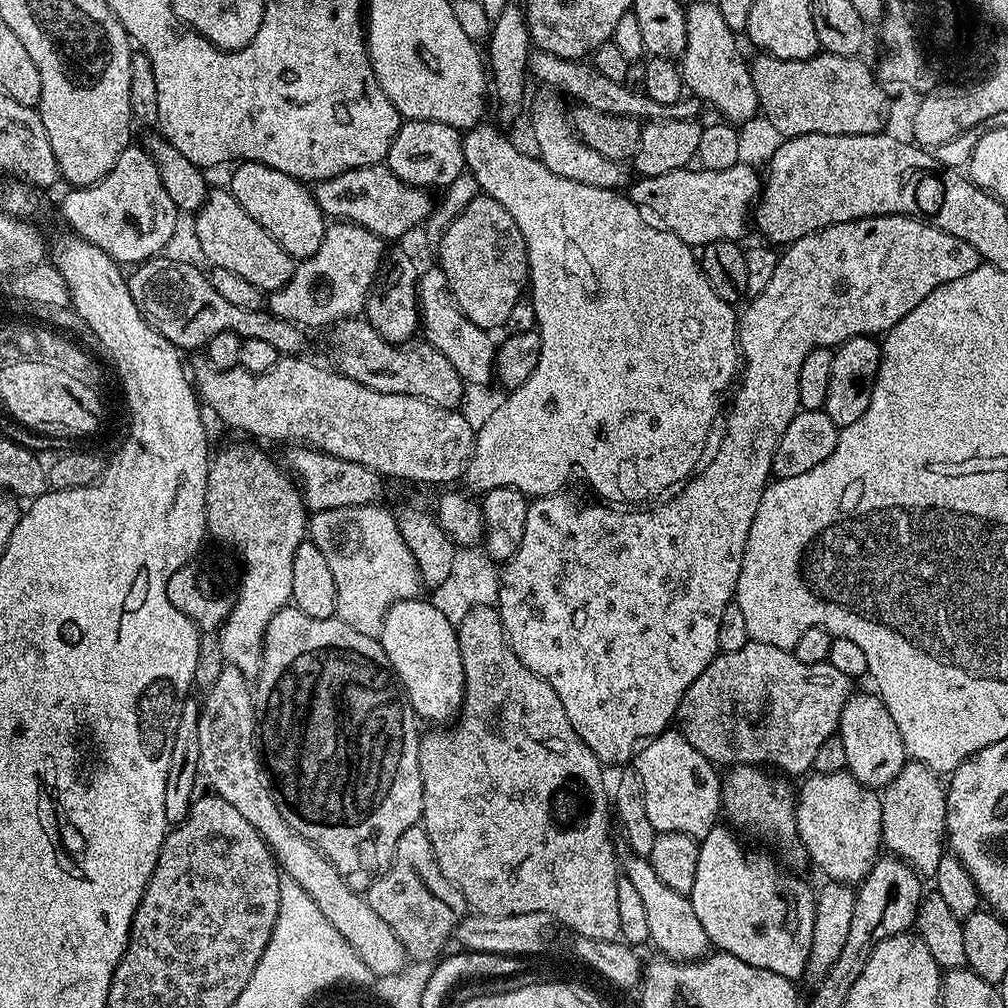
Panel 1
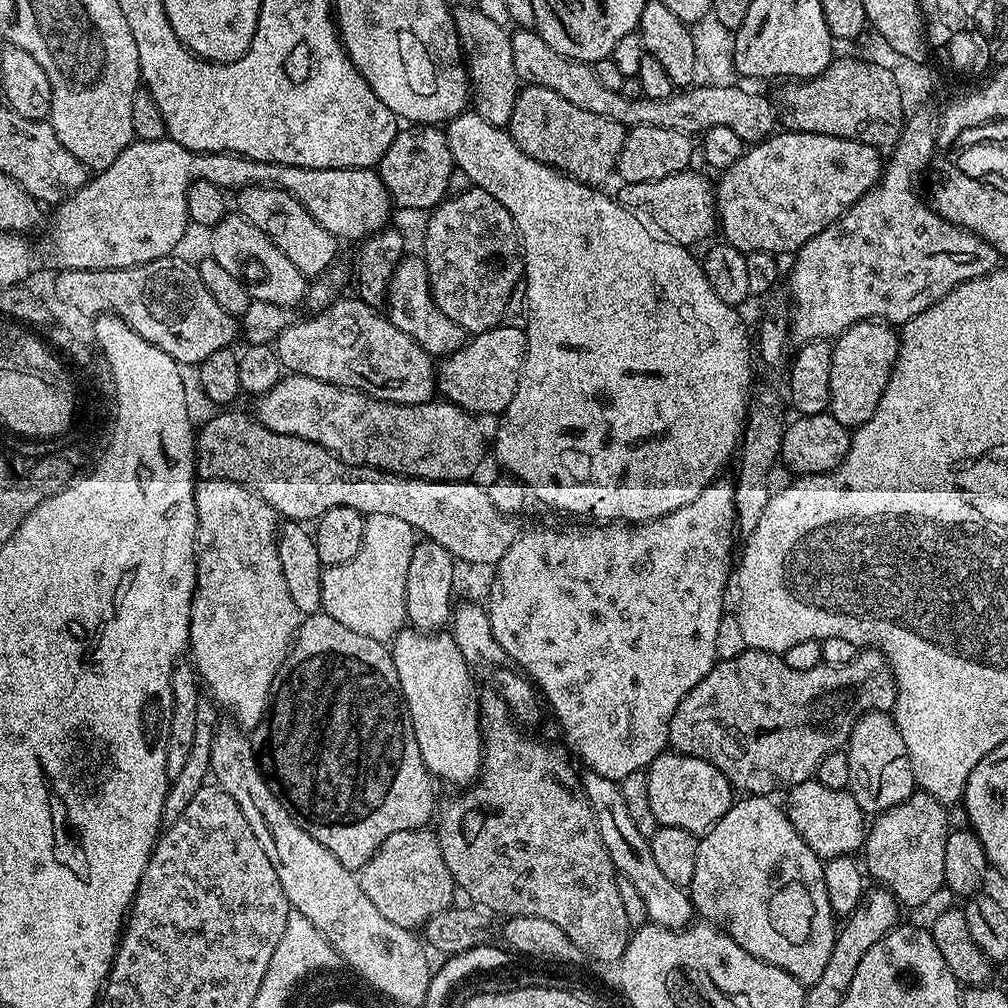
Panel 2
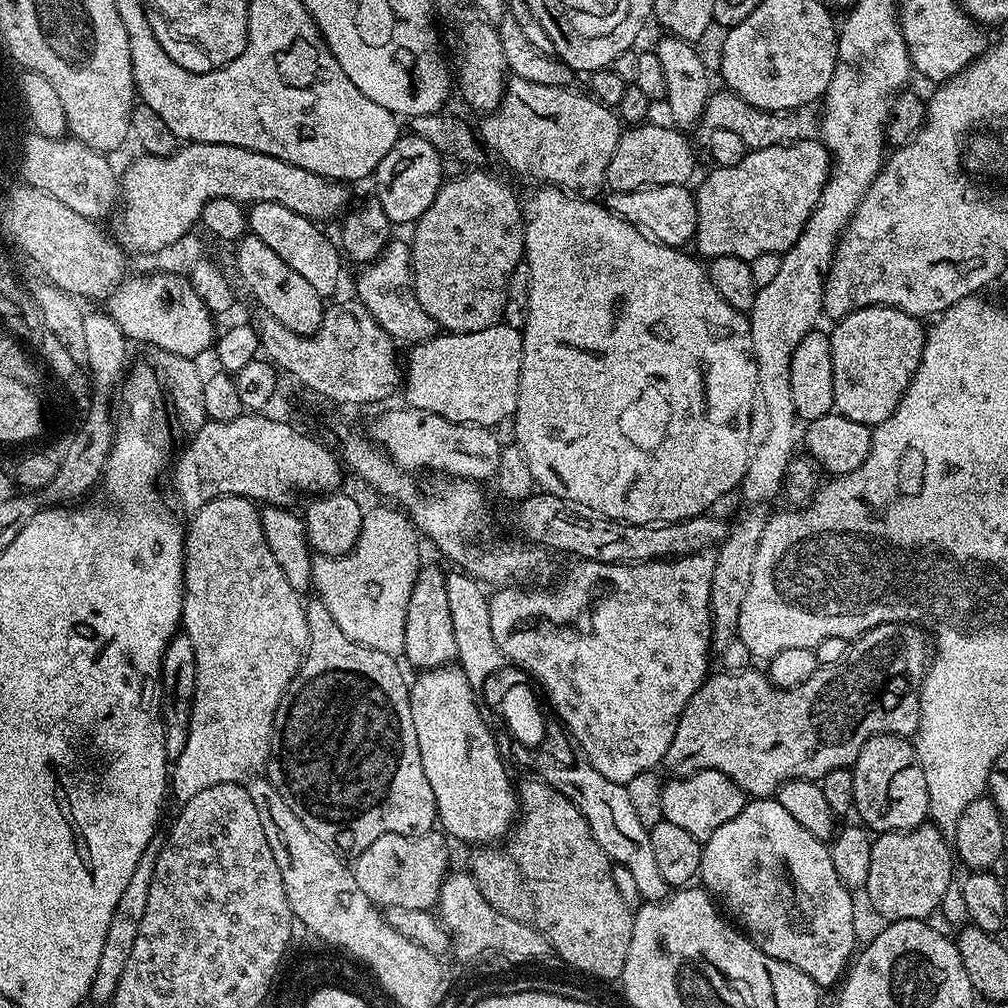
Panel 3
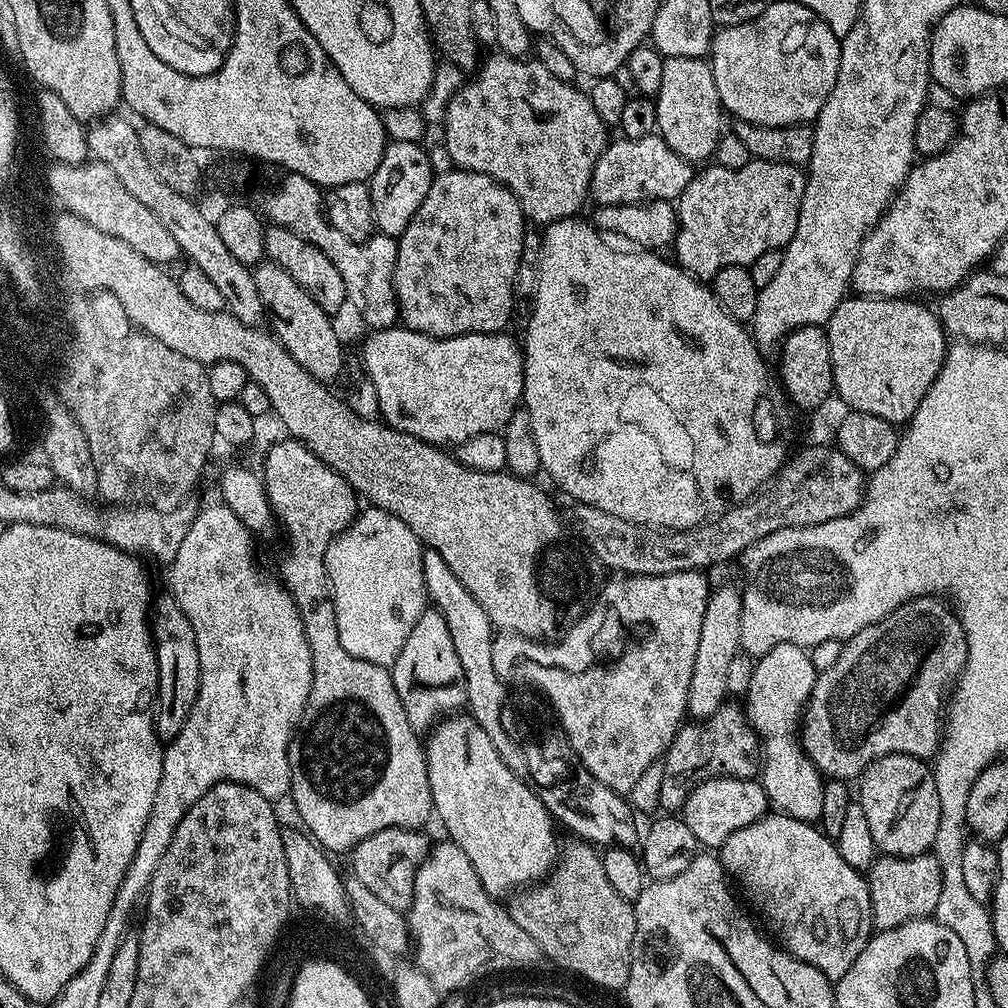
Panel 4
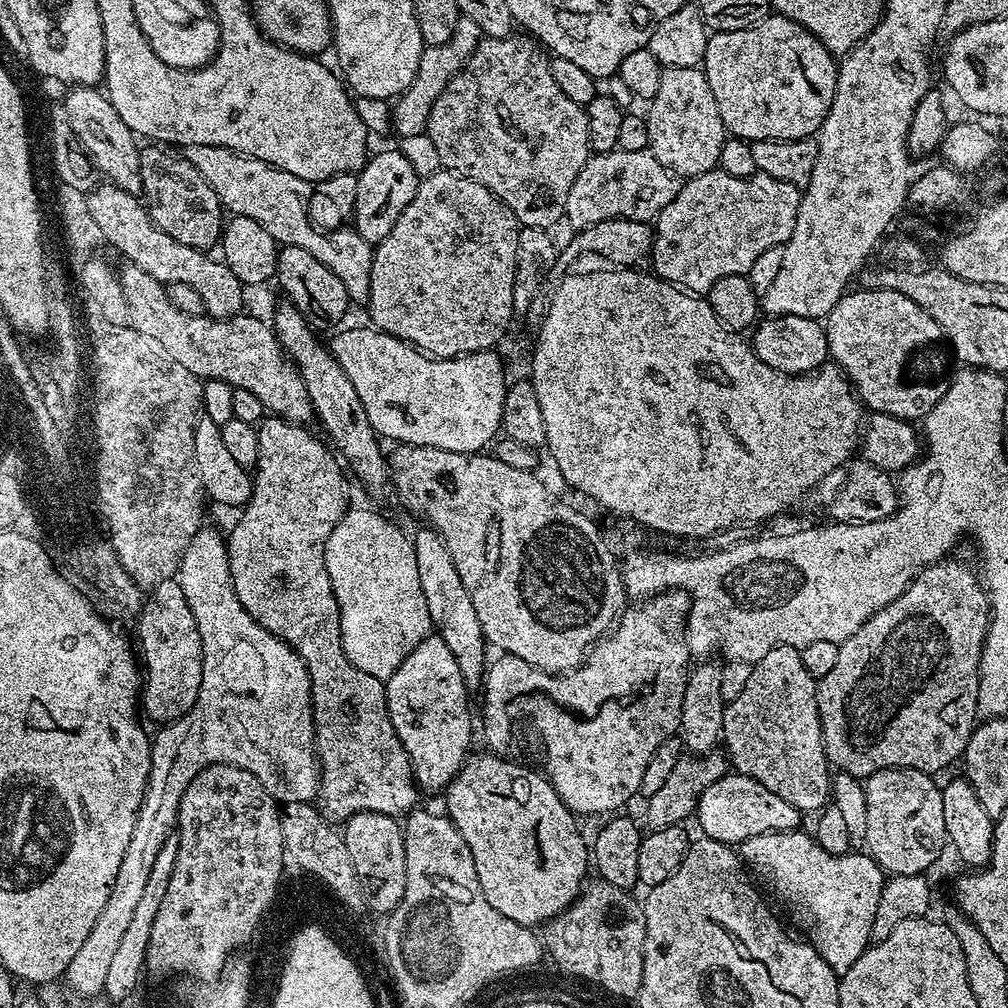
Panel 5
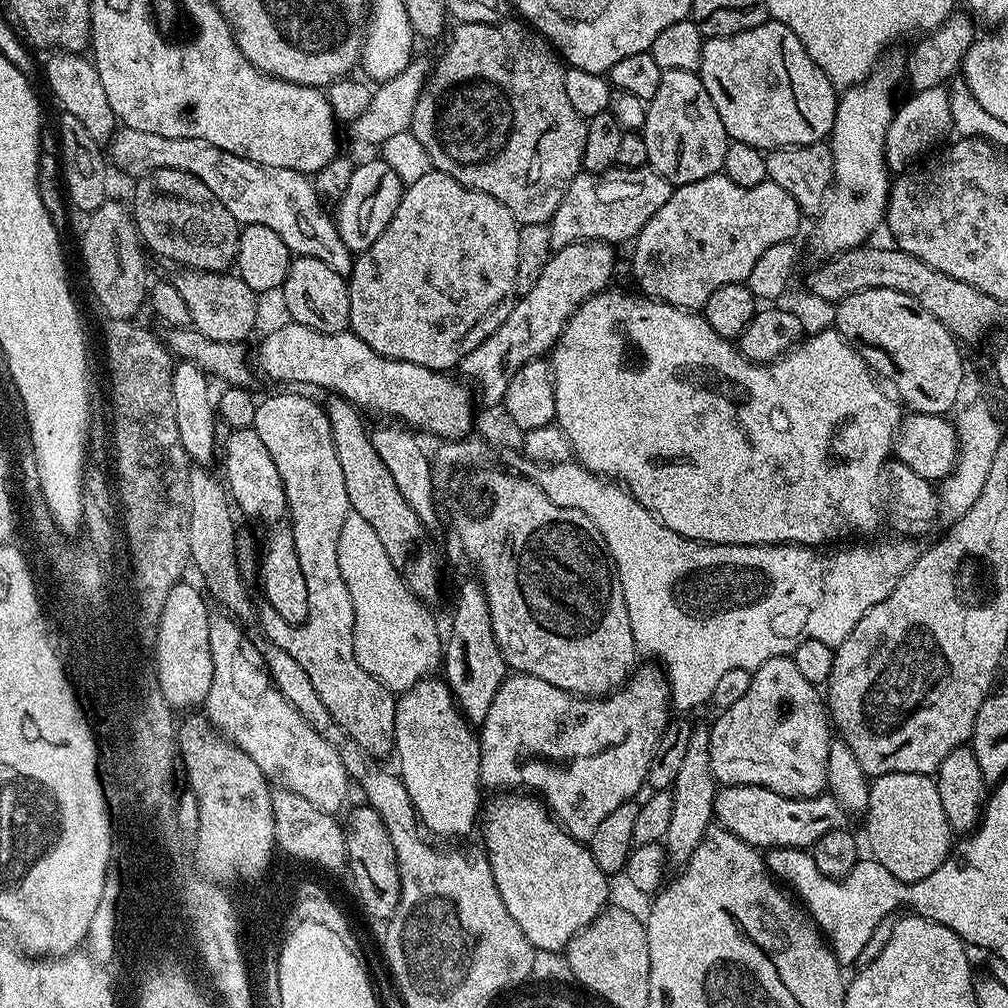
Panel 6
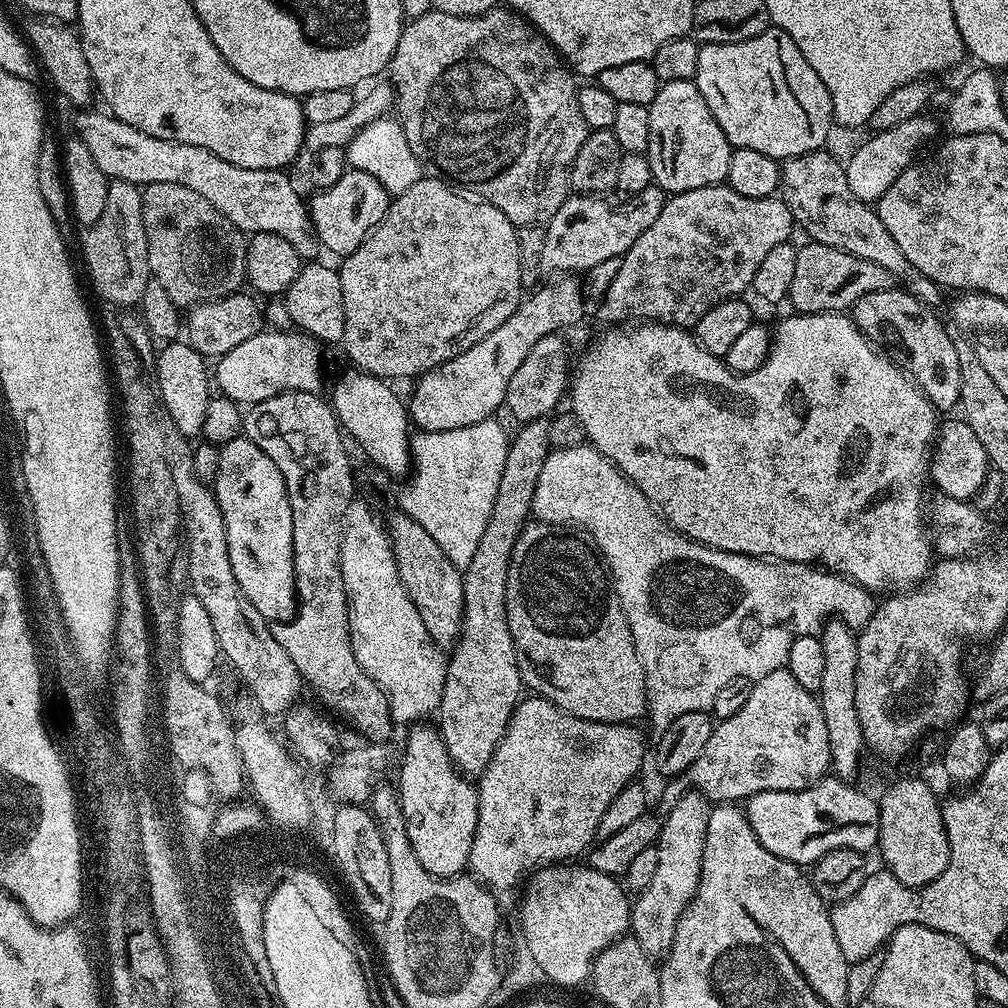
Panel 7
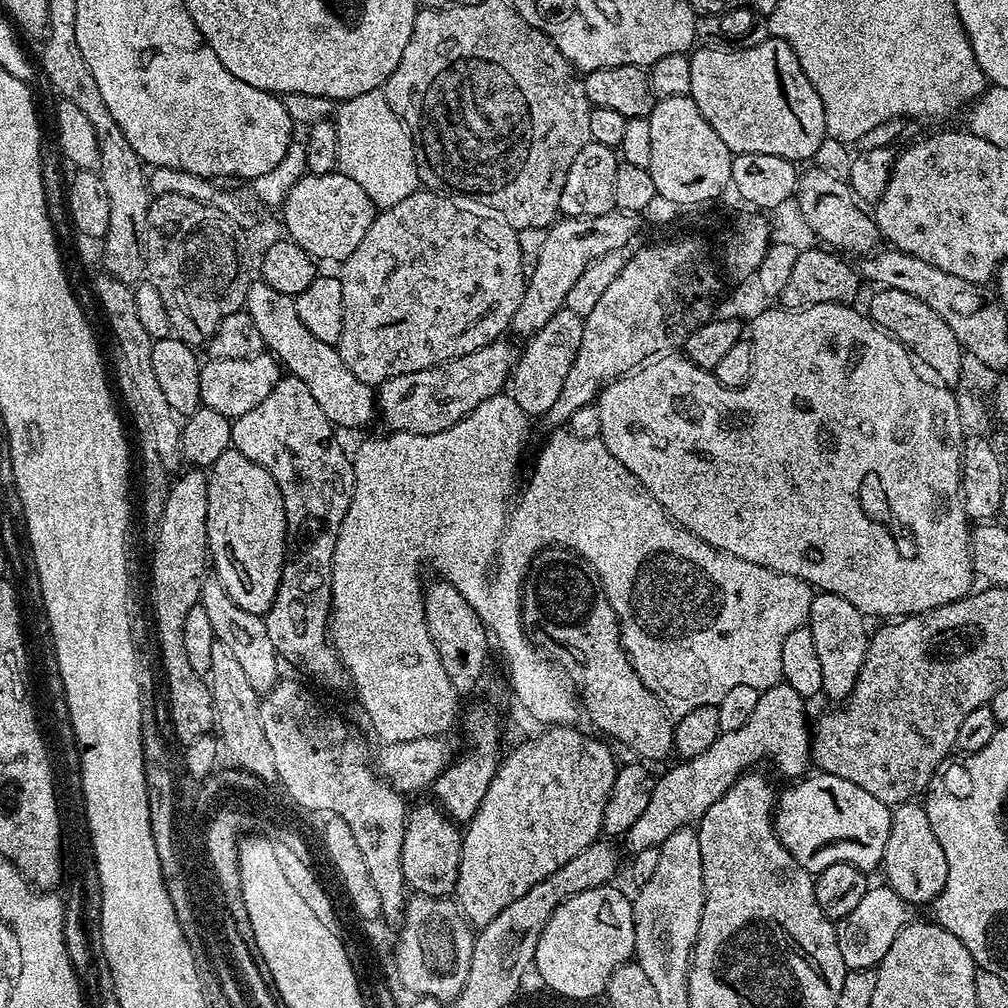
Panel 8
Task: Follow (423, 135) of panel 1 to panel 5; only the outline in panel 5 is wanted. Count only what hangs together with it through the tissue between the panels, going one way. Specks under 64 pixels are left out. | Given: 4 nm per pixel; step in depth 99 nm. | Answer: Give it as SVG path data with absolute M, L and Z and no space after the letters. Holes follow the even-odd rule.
M399 150L380 152L371 157L356 176L356 215L354 230L370 245L382 243L386 234L394 230L394 222L398 222L398 214L410 206L414 194L418 190L421 177L410 166L410 158L406 158Z

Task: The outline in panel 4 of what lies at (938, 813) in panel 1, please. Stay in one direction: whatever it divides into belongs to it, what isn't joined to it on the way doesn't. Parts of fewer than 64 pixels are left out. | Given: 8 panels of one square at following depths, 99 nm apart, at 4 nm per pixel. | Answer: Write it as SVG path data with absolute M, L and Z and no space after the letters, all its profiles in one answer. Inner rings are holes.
M931 854L881 855L868 869L866 879L872 903L872 923L882 932L911 920L931 917L938 906L938 897L942 891L942 868L938 866L938 858Z

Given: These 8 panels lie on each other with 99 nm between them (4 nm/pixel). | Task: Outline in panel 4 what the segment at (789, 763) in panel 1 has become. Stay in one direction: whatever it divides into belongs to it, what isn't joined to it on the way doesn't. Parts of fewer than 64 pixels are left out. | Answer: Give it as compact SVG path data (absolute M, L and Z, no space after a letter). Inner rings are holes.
M915 596L910 602L898 606L898 610L894 610L886 618L882 618L873 624L861 626L858 634L854 634L848 640L843 641L843 646L842 654L838 654L838 662L834 662L834 666L830 666L830 670L817 675L814 690L810 694L808 704L804 707L804 715L798 733L800 745L803 746L810 762L814 762L814 766L820 772L820 775L833 780L852 782L859 778L878 758L883 756L906 754L922 761L935 757L942 739L942 713L946 708L946 697L955 685L968 657L966 634L962 630L960 619L956 617L951 607L943 599L935 596ZM726 702L707 720L685 722L670 742L662 757L662 794L660 808L676 814L684 807L684 800L702 780L717 780L720 776L751 780L762 772L762 745L756 731L748 724L748 717L739 703Z

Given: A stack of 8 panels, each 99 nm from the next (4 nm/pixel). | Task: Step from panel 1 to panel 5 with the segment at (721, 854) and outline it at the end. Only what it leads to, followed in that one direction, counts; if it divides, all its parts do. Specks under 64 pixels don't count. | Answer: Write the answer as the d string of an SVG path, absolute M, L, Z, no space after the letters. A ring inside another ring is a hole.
M804 830L754 834L740 843L738 851L749 873L792 908L798 923L808 927L807 943L818 950L830 970L842 974L858 962L872 940L874 914L886 879L871 856L860 850L845 856L826 854L815 835L807 836Z

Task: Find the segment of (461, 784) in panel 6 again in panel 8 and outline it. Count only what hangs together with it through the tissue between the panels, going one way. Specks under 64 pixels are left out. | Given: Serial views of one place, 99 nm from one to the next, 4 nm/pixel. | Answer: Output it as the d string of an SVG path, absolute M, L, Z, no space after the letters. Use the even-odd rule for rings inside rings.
M432 802L420 804L416 809L413 807L404 822L402 838L404 884L421 896L451 897L458 882L461 839L461 829L443 808Z

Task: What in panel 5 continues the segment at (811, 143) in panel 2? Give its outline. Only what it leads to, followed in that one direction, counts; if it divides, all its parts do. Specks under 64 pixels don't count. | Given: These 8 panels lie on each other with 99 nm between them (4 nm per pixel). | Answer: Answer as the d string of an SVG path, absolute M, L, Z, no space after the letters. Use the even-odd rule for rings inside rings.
M713 170L706 174L685 179L670 206L661 210L654 221L651 271L686 292L706 294L718 278L743 276L754 266L754 261L771 248L779 248L794 234L794 222L798 222L798 206L802 192L799 187L778 178L757 174L750 178L734 178Z

